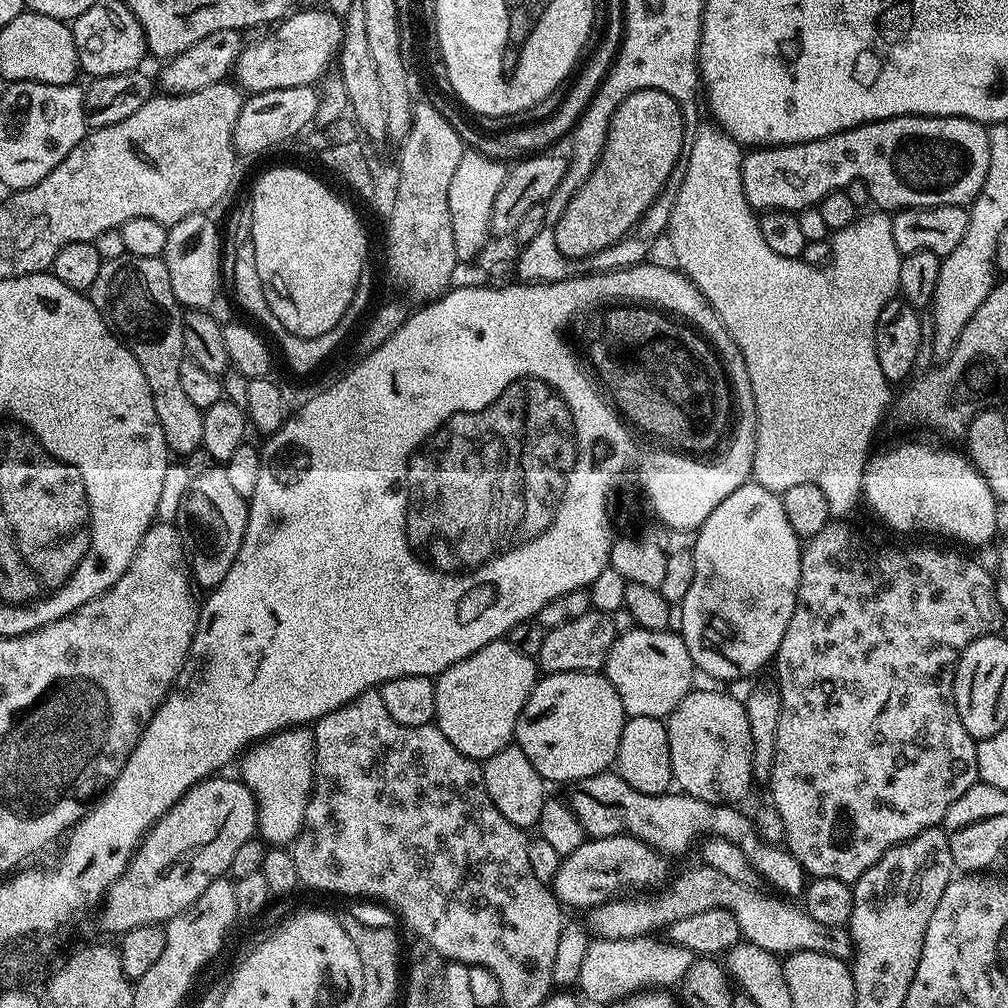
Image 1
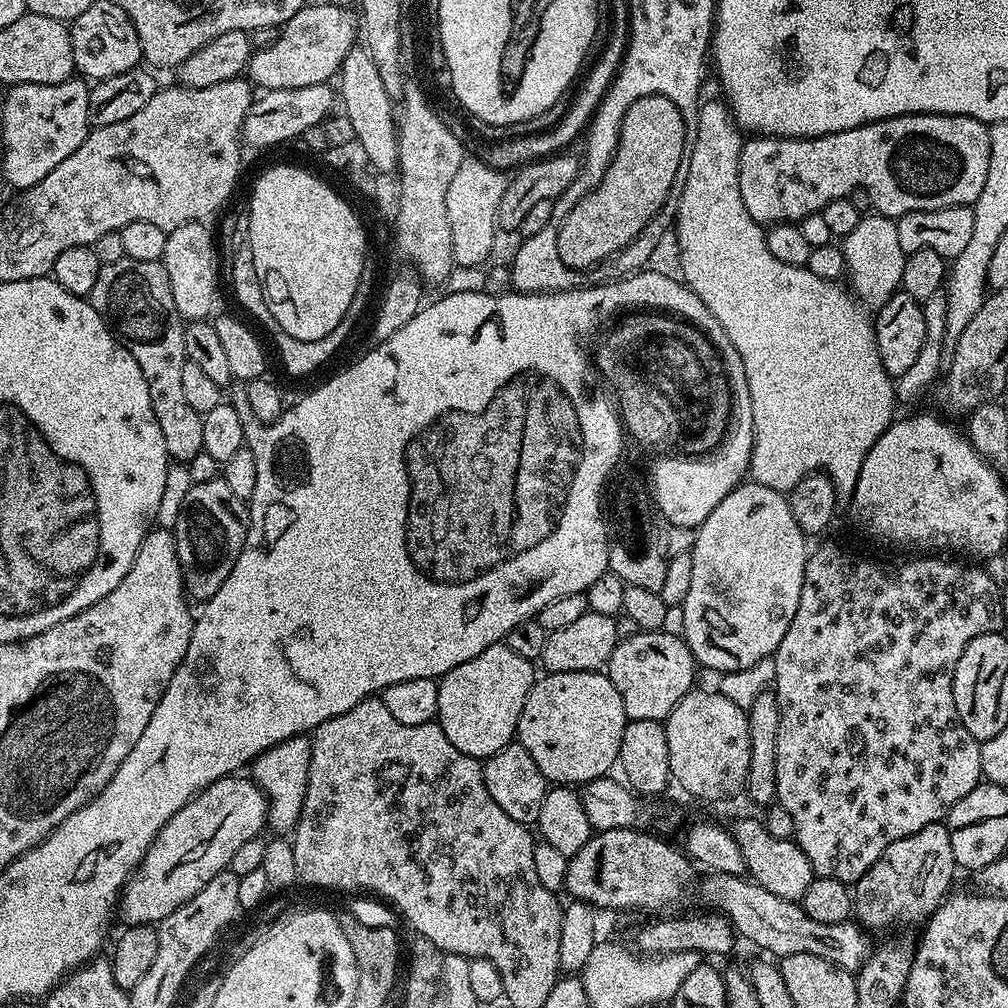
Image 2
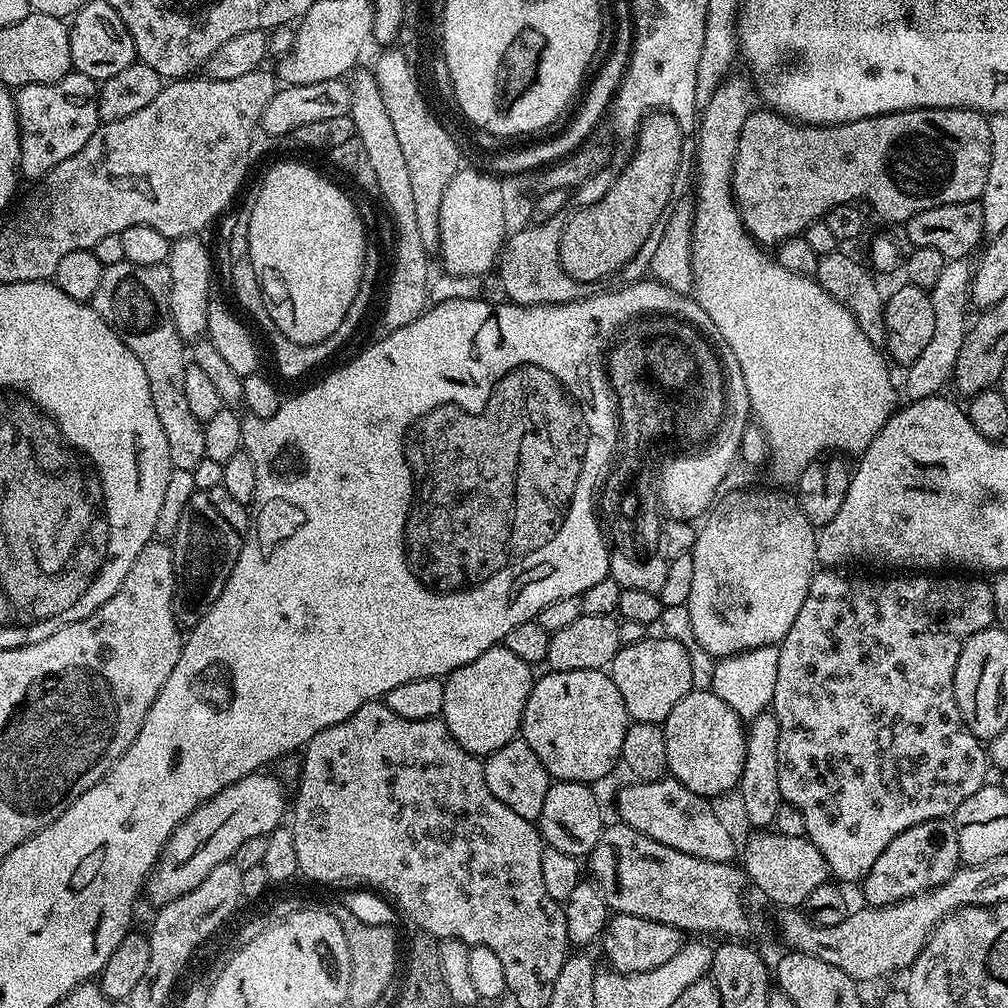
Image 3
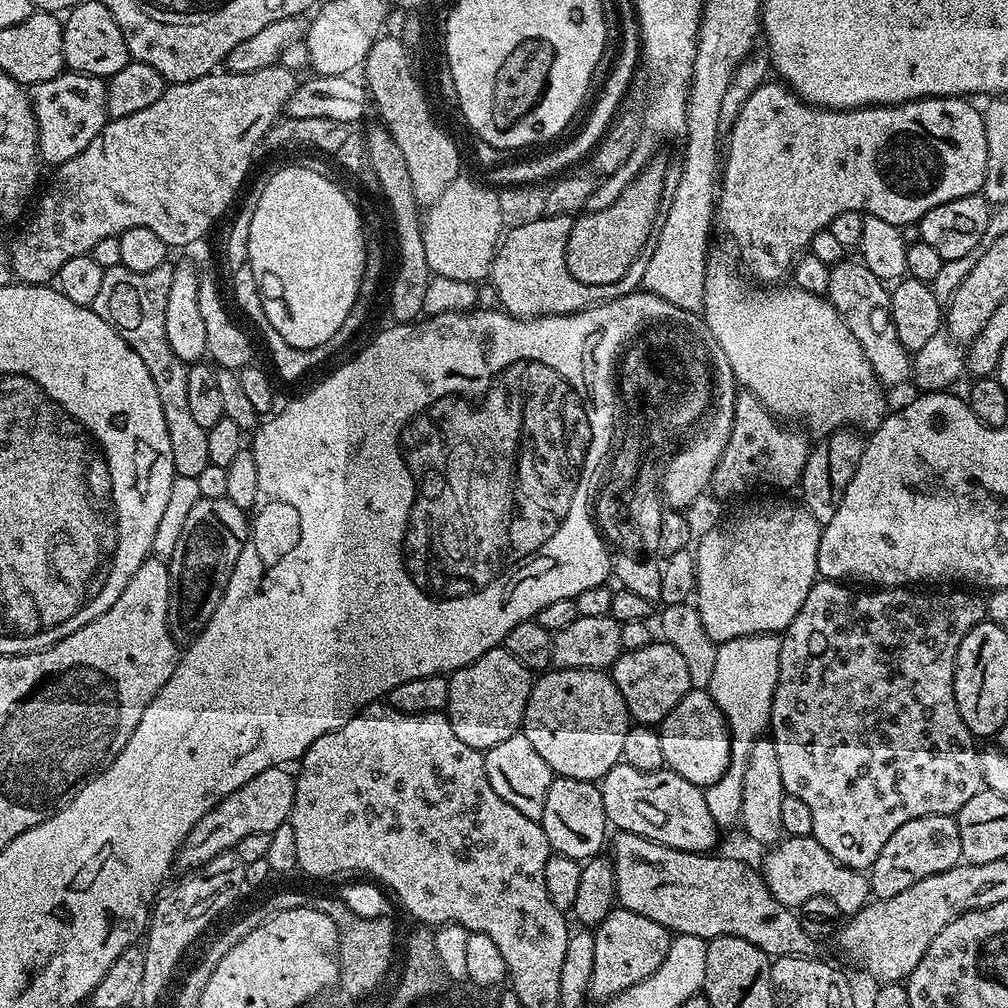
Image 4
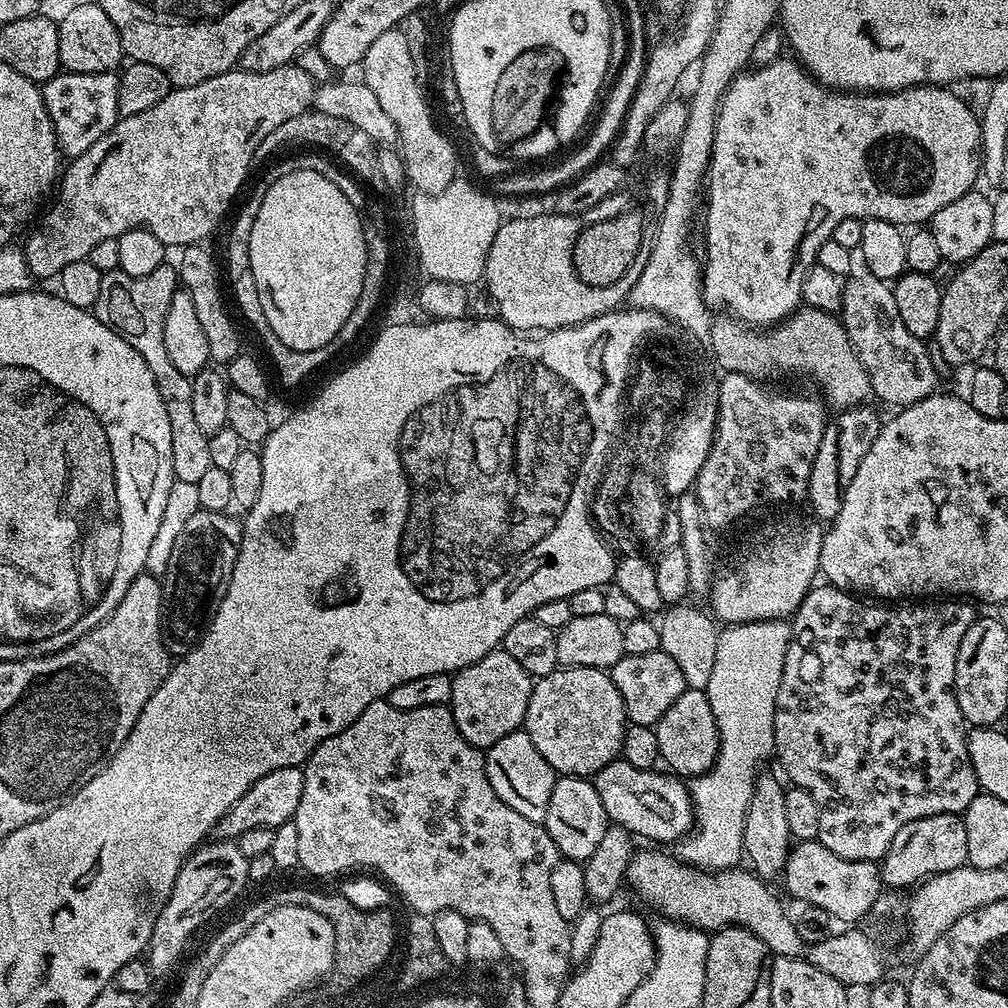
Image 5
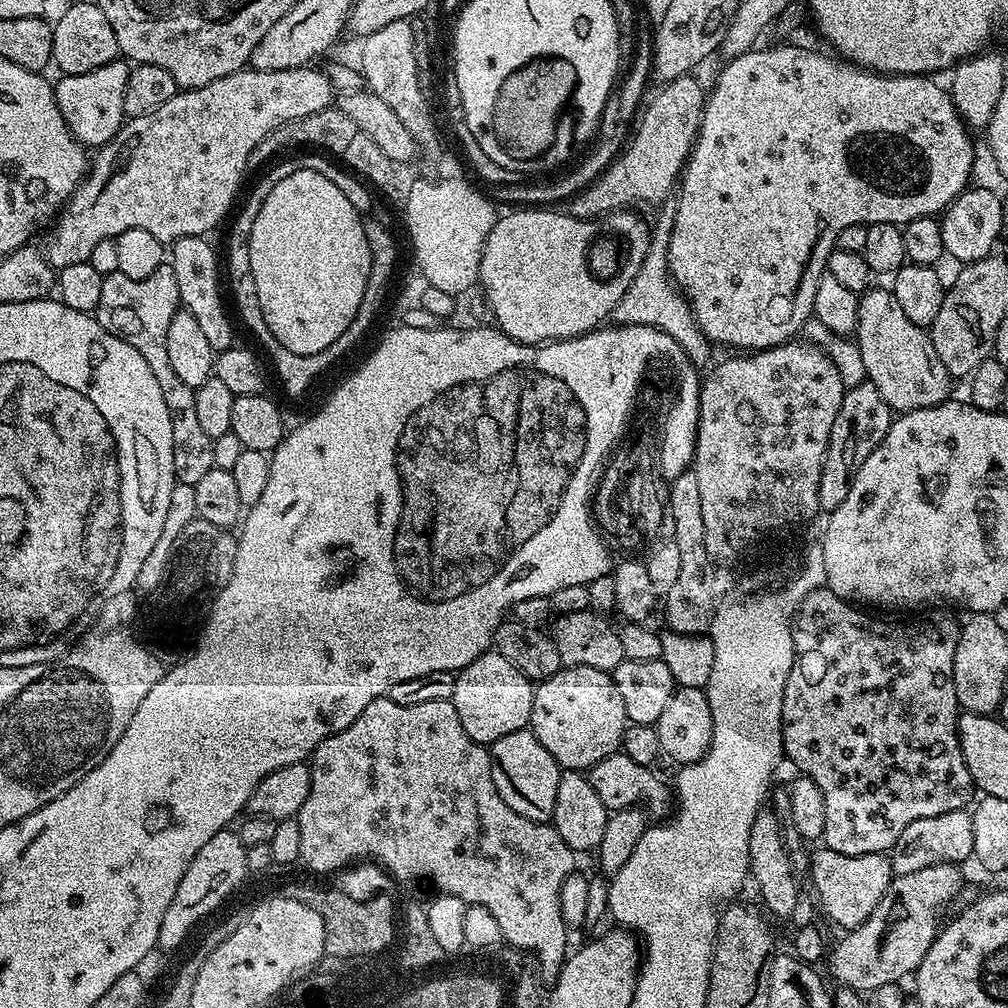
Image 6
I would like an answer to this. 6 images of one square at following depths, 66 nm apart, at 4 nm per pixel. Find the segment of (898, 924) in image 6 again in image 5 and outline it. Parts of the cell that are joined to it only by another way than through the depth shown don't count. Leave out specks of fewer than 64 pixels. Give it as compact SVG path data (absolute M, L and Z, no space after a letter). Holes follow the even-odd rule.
M637 851L628 863L626 884L650 907L657 908L664 916L669 916L669 921L686 924L709 934L733 926L745 928L750 930L750 934L766 942L773 957L803 957L804 951L808 951L806 959L811 964L830 974L830 978L838 978L838 982L845 986L871 986L885 979L884 963L888 960L888 948L874 929L852 926L844 930L841 936L828 934L824 940L809 944L806 948L796 929L796 920L792 916L788 917L783 902L768 889L771 887L765 881L747 867L737 866L717 871L715 874L705 874L686 866L684 861L675 855L663 856L660 852Z

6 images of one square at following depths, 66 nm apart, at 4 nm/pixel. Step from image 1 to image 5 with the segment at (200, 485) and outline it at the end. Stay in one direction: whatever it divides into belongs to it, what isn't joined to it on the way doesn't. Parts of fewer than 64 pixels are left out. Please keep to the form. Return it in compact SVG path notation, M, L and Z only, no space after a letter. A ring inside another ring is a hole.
M201 508L187 519L182 534L178 535L178 540L174 543L174 550L171 551L169 564L162 577L164 597L160 607L160 637L164 640L166 650L173 657L185 656L190 649L200 643L201 636L208 629L208 624L214 618L234 576L234 566L243 533L241 521L235 520L228 512L211 512Z

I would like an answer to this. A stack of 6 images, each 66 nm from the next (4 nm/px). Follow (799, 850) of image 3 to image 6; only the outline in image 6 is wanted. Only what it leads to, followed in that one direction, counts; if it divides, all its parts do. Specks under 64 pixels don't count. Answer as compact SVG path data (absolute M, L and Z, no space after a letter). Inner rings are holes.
M825 847L819 851L812 856L812 888L820 895L820 904L825 914L840 930L862 926L862 922L874 914L874 906L882 902L886 886L890 886L894 875L891 859L883 852L847 856Z

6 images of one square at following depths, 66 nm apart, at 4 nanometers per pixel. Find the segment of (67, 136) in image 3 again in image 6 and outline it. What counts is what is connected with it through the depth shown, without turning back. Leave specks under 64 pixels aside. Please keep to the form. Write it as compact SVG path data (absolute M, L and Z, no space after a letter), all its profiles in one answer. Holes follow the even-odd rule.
M117 58L106 66L98 66L98 70L90 70L90 74L61 75L60 81L55 81L58 110L62 110L62 118L68 123L68 129L85 149L99 150L118 134L120 125L126 119L124 91L129 71L129 65Z

